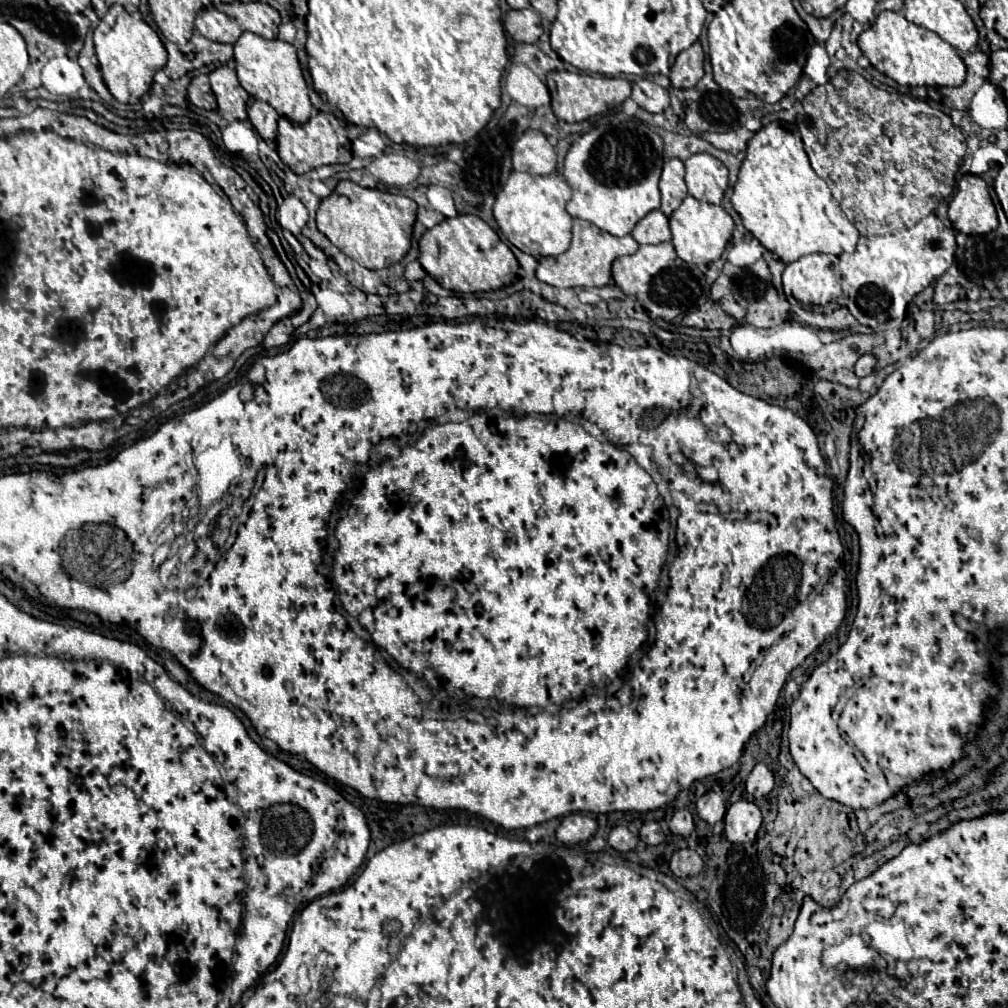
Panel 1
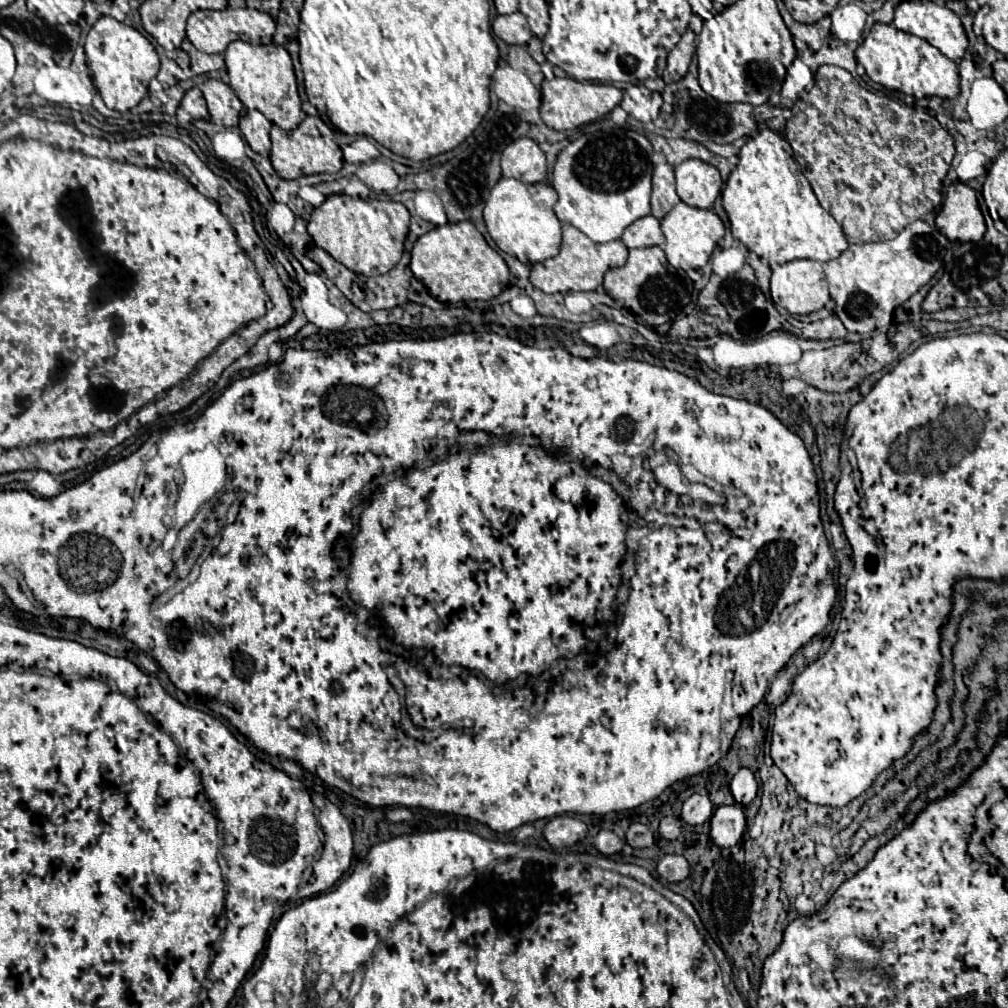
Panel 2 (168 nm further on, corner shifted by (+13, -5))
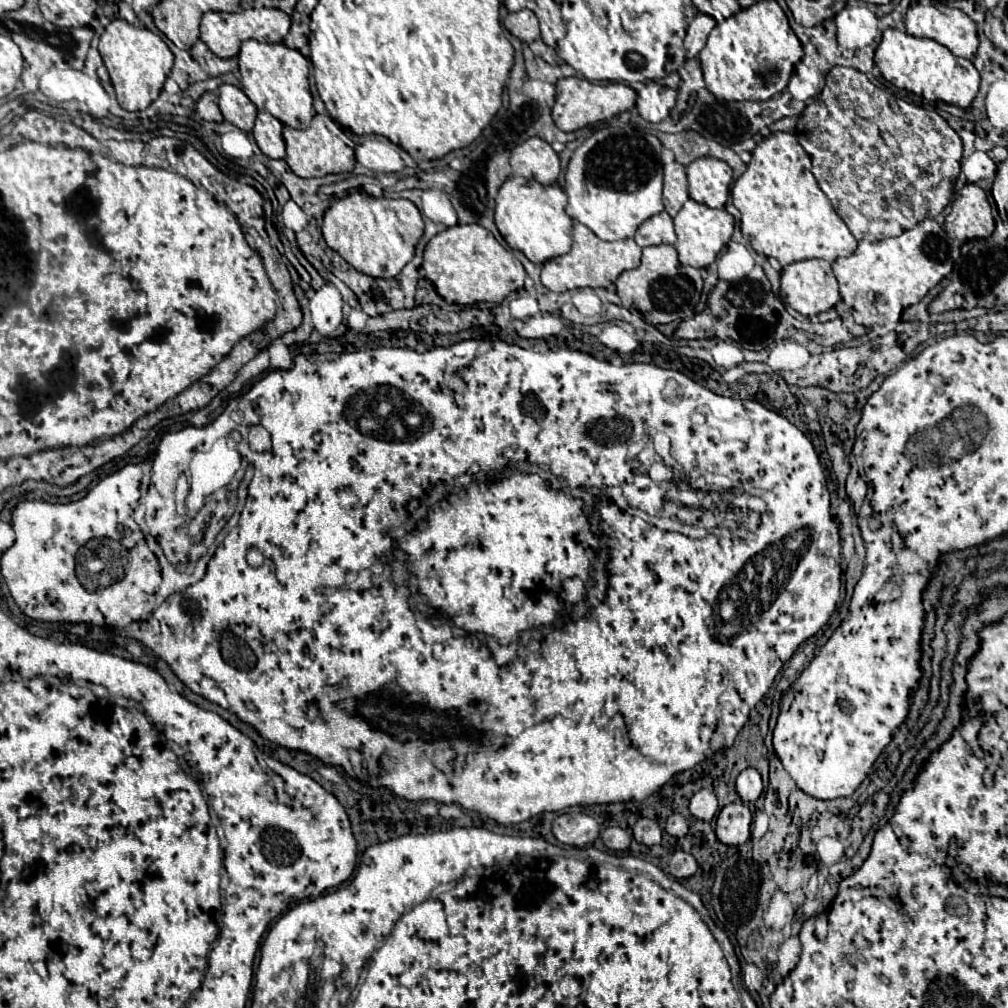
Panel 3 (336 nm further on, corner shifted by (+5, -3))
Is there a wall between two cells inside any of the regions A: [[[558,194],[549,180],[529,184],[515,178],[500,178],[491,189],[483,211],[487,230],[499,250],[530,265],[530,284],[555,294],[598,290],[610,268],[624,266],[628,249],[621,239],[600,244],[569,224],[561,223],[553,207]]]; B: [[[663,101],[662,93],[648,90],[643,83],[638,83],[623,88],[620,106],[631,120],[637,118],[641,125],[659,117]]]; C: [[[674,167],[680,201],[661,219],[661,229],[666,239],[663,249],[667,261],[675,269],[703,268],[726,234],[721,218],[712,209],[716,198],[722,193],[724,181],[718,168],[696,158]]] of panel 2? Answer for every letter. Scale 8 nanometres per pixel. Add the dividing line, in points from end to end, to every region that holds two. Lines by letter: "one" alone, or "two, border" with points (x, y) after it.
A: two, border (562, 223), (561, 242), (556, 254), (530, 265)
B: one
C: two, border (680, 201), (695, 207), (711, 209)

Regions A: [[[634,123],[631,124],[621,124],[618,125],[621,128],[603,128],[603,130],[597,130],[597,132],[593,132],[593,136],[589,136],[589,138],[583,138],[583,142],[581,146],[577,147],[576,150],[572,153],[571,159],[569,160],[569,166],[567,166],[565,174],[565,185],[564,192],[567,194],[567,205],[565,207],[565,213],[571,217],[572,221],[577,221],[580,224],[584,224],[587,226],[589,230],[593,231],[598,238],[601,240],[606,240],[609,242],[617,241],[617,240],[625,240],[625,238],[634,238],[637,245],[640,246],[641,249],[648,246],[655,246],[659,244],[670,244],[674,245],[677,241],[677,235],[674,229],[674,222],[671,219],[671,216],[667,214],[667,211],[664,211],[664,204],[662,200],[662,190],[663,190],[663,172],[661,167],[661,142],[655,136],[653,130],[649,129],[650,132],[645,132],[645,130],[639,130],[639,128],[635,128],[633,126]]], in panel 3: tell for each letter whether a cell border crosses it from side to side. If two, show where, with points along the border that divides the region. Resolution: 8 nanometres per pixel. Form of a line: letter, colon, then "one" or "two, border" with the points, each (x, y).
A: two, border (663, 211), (651, 215), (634, 232), (634, 237)

